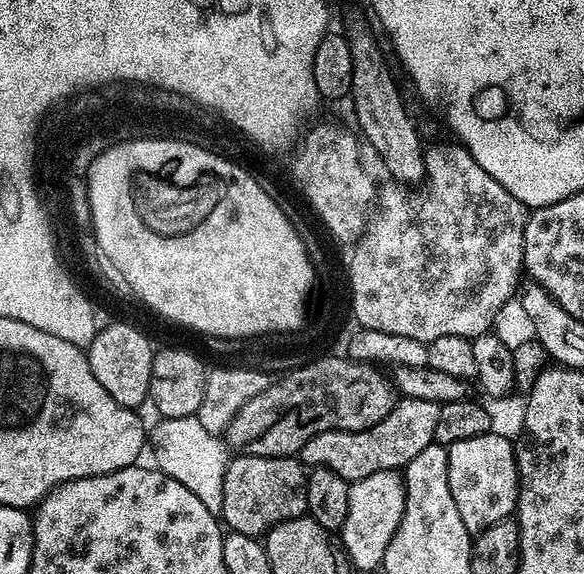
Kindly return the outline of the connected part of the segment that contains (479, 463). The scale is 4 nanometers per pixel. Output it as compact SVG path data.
M486 433L446 444L449 493L453 493L453 505L457 505L457 513L461 513L461 521L465 521L467 531L478 533L494 528L494 523L501 522L506 515L508 518L515 510L519 500L519 468L517 447L510 441L508 436Z

